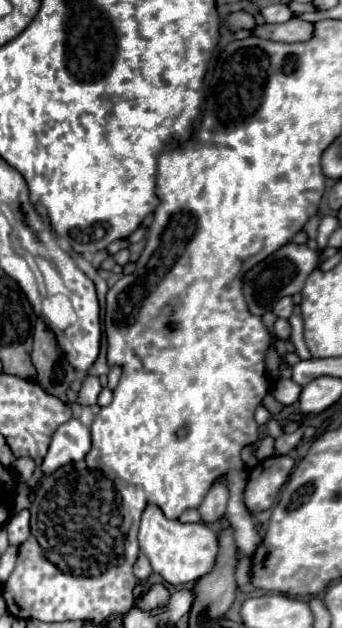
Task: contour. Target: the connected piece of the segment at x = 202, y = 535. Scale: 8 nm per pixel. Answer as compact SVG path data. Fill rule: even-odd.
M149 505L143 511L139 525L139 545L141 545L141 553L145 553L147 559L151 561L153 571L175 587L195 583L197 579L211 573L215 557L219 553L217 535L207 525L203 523L185 525L179 521L169 521L161 513L161 509L153 505Z

